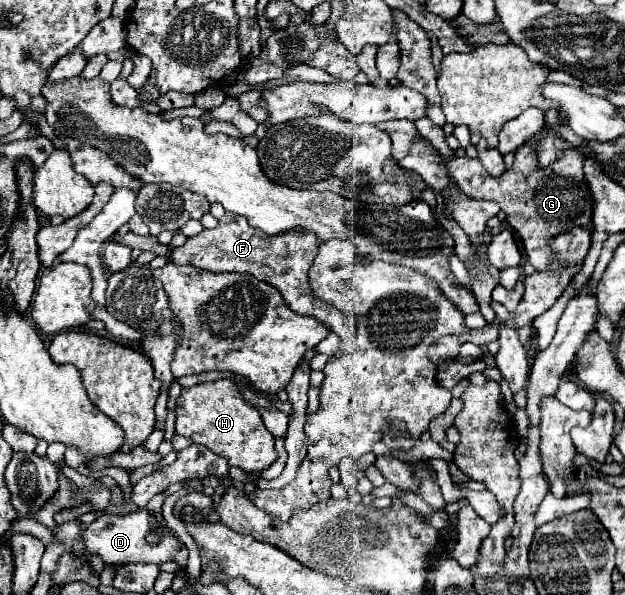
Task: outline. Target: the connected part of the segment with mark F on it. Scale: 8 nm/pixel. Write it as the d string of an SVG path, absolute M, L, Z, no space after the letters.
M225 213L215 229L203 229L199 235L189 237L181 247L171 249L171 261L195 265L199 269L207 269L213 273L237 271L237 273L253 275L269 285L275 285L275 289L281 291L285 303L295 313L309 315L323 321L333 333L339 335L339 339L353 337L355 321L349 319L349 315L345 315L343 311L339 313L339 309L335 309L331 303L315 297L311 291L307 273L313 265L317 249L319 247L315 235L277 235L275 239L263 239L259 231L249 227L247 219L235 213Z

